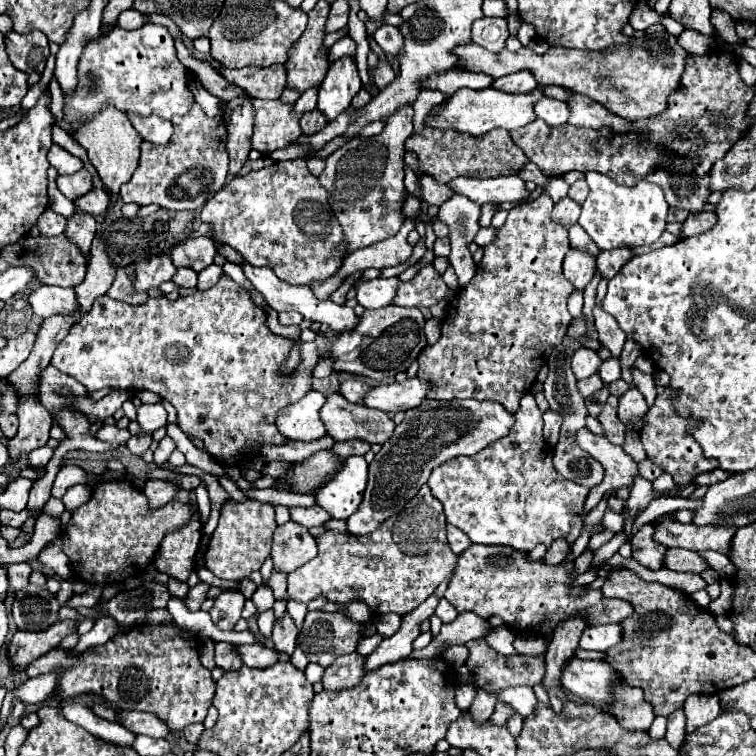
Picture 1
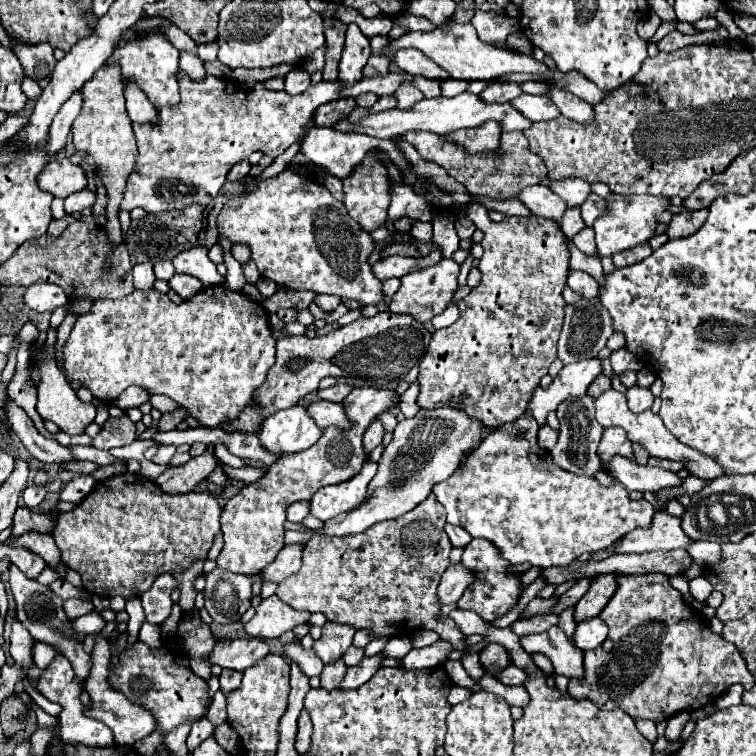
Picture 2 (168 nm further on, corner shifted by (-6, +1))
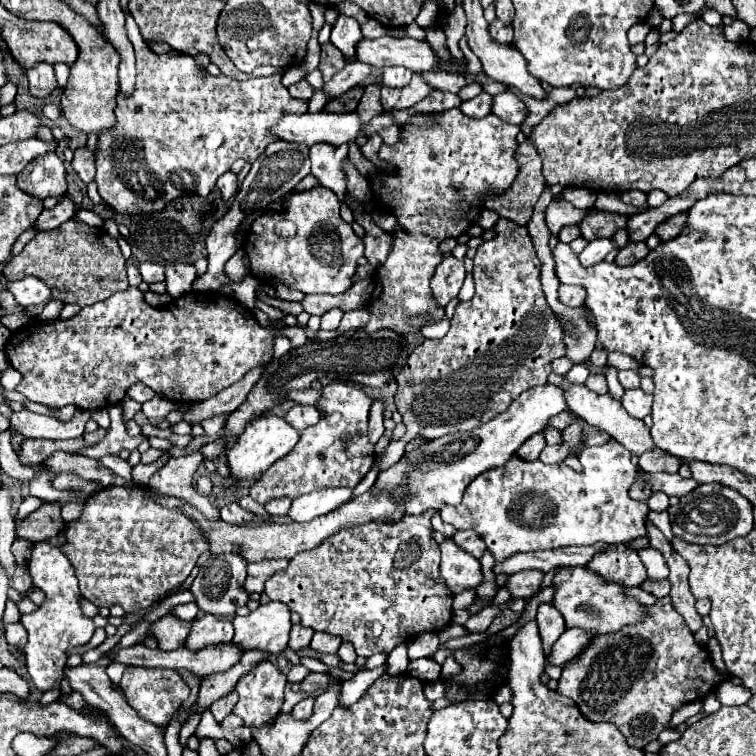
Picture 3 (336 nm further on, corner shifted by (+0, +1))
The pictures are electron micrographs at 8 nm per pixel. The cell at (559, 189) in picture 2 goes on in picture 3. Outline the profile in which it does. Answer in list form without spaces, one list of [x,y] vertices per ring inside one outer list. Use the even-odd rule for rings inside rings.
[[[563,188],[561,196],[579,210],[591,208],[595,204],[595,200],[597,200],[597,194],[589,192],[589,188]]]

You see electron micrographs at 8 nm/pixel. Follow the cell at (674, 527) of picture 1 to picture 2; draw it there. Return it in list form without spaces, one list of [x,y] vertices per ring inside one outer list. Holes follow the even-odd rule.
[[[657,512],[651,528],[627,532],[615,548],[615,554],[643,554],[651,550],[687,548],[689,544],[693,544],[693,540],[687,540],[687,534],[681,530],[681,520],[667,512]]]

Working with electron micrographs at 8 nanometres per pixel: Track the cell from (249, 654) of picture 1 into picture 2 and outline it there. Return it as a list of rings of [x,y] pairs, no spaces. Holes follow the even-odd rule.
[[[237,638],[237,640],[231,640],[231,644],[215,642],[207,660],[221,668],[243,672],[245,668],[255,664],[255,660],[261,660],[267,654],[269,654],[269,646],[263,640]]]

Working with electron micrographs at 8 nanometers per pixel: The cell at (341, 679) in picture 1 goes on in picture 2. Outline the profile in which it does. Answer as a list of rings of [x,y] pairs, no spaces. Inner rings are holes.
[[[337,660],[333,664],[327,664],[323,668],[321,676],[319,676],[321,678],[321,688],[335,690],[339,686],[339,680],[343,680],[343,672],[347,672],[347,666],[341,660]]]

